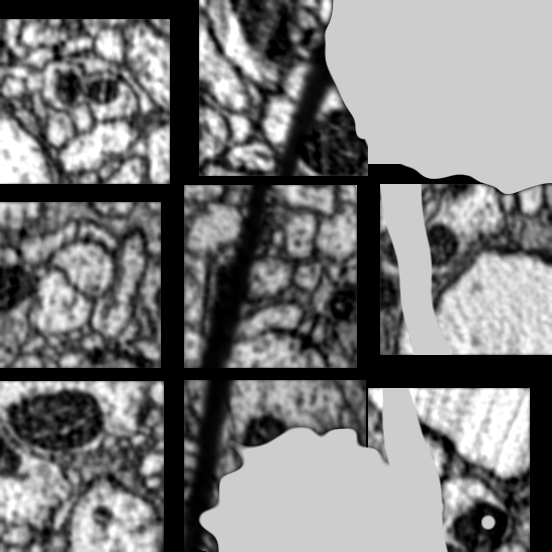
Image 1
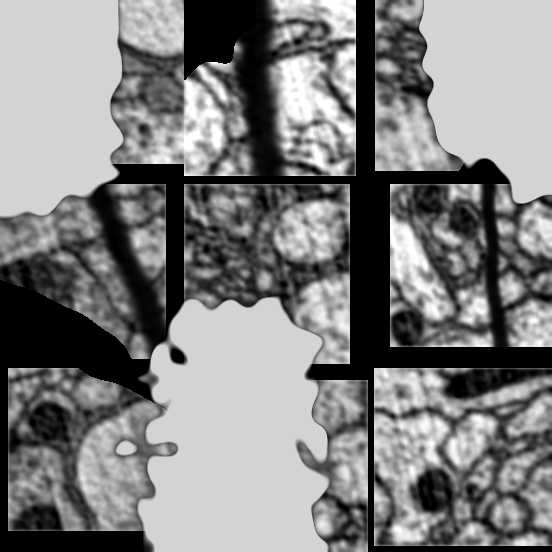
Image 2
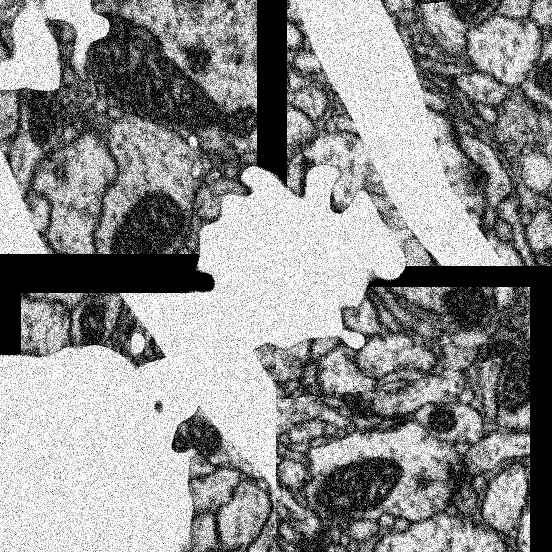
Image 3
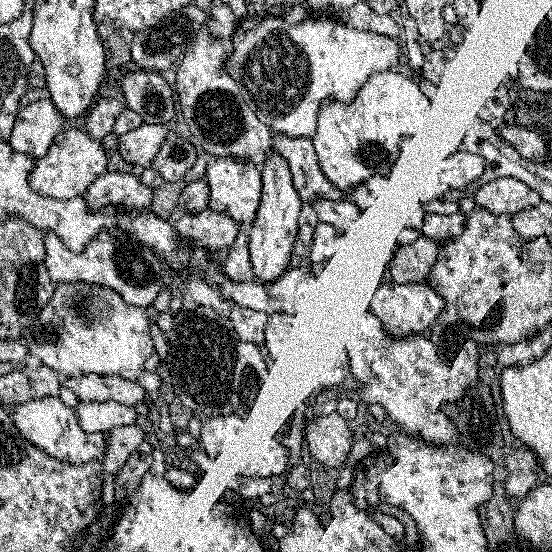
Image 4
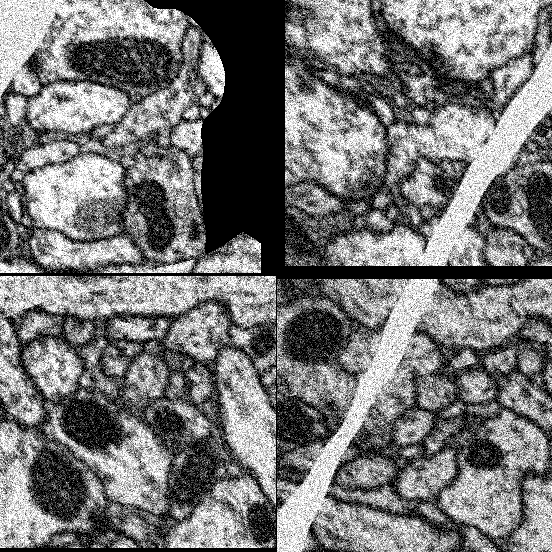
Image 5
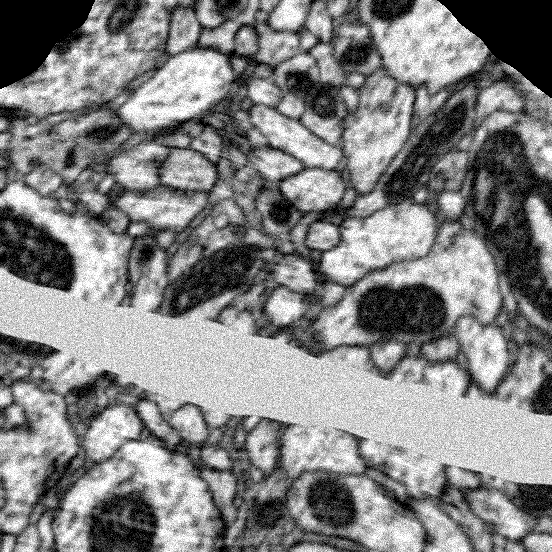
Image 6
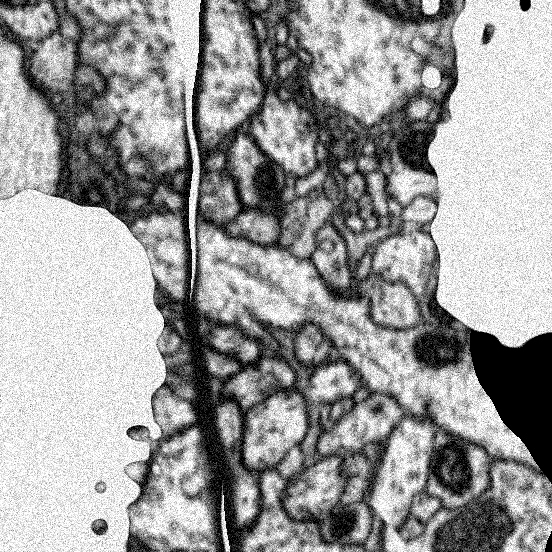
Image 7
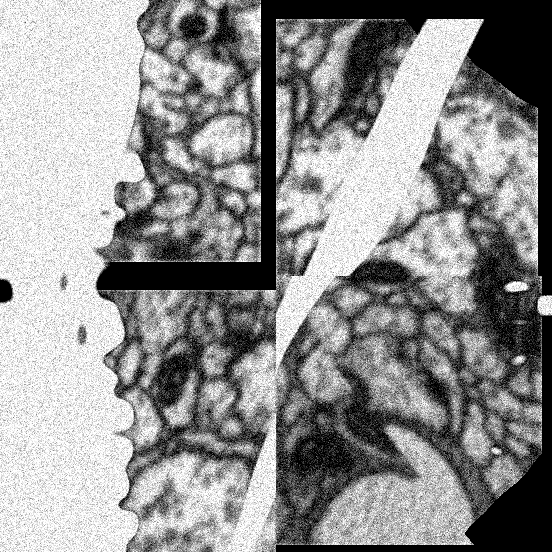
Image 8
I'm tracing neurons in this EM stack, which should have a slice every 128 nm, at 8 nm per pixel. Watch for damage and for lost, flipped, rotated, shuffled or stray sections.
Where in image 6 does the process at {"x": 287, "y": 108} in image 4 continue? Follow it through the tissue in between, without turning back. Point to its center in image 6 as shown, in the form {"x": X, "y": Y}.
{"x": 404, "y": 231}

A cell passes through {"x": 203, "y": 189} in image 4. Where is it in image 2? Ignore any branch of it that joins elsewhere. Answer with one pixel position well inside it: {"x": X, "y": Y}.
{"x": 545, "y": 282}

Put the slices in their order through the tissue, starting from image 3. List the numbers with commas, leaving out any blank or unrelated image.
3, 6, 1, 8, 7, 2, 5, 4

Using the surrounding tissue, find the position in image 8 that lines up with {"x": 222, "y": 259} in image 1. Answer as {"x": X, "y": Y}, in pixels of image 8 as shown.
{"x": 224, "y": 309}

